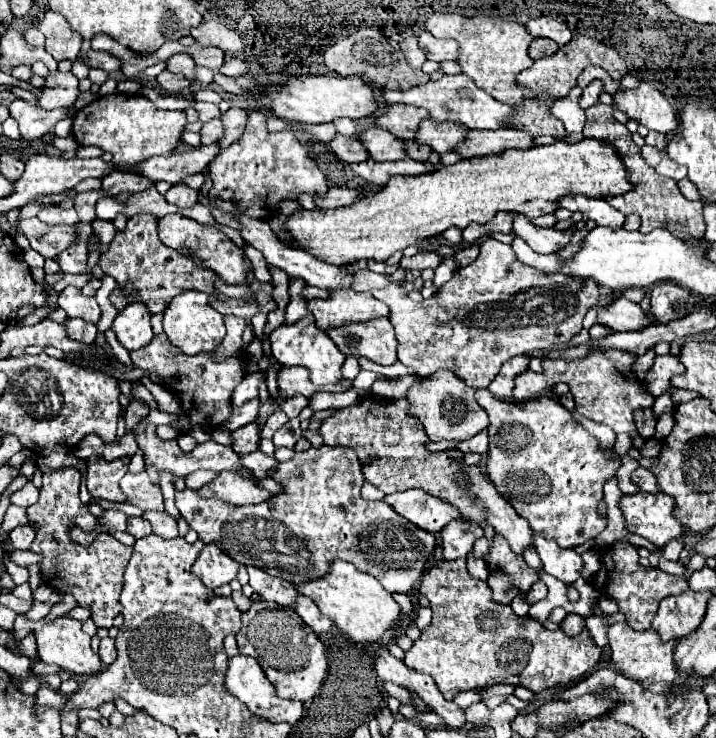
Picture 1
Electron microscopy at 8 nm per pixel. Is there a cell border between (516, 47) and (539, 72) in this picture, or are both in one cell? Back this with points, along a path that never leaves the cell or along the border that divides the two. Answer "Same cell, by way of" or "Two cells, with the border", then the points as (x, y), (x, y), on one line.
Two cells, with the border (534, 60), (534, 64), (528, 70), (521, 72), (517, 76), (518, 83), (526, 87), (541, 89), (543, 92), (551, 93), (554, 96)

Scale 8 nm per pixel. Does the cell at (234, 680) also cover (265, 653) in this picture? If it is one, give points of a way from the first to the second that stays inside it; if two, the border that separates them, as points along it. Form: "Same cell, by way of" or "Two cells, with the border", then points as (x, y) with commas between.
Two cells, with the border (239, 654), (257, 658), (269, 682), (275, 685), (277, 694), (281, 698), (293, 699), (303, 703)

